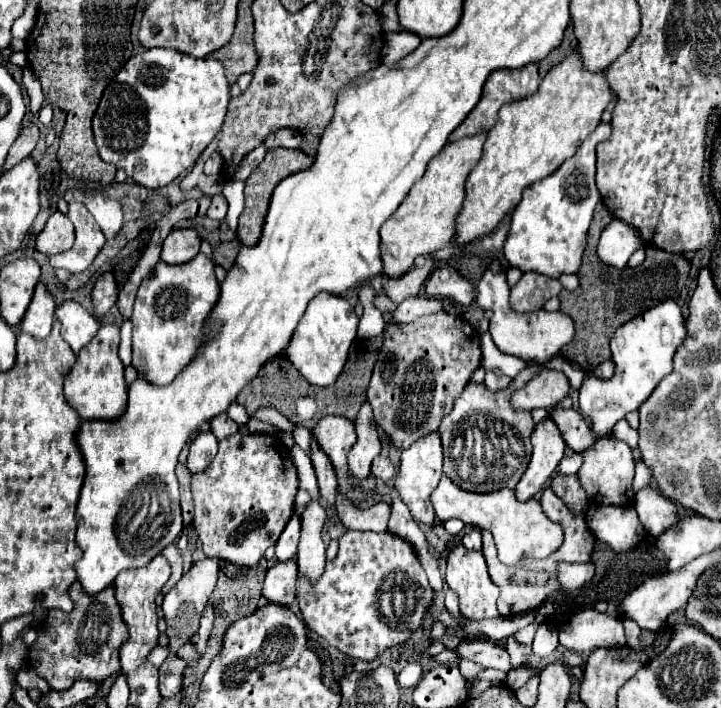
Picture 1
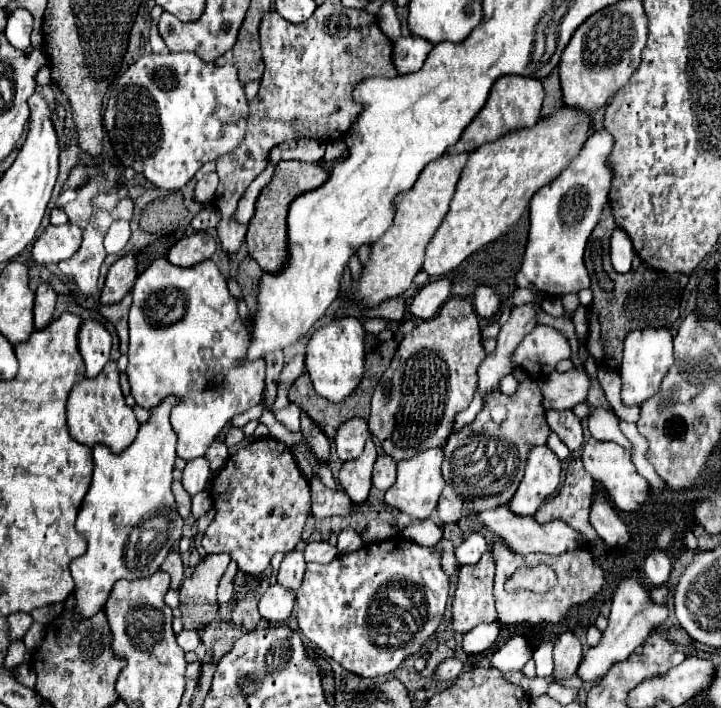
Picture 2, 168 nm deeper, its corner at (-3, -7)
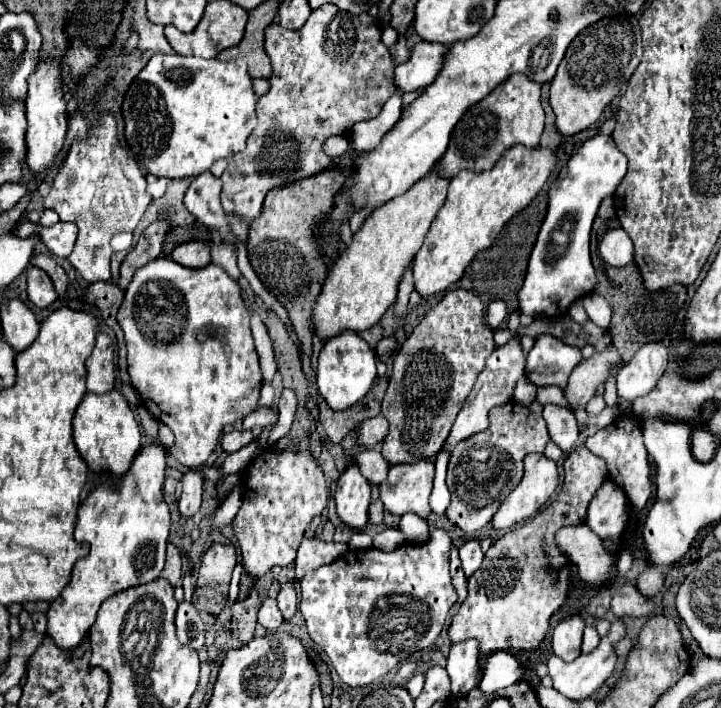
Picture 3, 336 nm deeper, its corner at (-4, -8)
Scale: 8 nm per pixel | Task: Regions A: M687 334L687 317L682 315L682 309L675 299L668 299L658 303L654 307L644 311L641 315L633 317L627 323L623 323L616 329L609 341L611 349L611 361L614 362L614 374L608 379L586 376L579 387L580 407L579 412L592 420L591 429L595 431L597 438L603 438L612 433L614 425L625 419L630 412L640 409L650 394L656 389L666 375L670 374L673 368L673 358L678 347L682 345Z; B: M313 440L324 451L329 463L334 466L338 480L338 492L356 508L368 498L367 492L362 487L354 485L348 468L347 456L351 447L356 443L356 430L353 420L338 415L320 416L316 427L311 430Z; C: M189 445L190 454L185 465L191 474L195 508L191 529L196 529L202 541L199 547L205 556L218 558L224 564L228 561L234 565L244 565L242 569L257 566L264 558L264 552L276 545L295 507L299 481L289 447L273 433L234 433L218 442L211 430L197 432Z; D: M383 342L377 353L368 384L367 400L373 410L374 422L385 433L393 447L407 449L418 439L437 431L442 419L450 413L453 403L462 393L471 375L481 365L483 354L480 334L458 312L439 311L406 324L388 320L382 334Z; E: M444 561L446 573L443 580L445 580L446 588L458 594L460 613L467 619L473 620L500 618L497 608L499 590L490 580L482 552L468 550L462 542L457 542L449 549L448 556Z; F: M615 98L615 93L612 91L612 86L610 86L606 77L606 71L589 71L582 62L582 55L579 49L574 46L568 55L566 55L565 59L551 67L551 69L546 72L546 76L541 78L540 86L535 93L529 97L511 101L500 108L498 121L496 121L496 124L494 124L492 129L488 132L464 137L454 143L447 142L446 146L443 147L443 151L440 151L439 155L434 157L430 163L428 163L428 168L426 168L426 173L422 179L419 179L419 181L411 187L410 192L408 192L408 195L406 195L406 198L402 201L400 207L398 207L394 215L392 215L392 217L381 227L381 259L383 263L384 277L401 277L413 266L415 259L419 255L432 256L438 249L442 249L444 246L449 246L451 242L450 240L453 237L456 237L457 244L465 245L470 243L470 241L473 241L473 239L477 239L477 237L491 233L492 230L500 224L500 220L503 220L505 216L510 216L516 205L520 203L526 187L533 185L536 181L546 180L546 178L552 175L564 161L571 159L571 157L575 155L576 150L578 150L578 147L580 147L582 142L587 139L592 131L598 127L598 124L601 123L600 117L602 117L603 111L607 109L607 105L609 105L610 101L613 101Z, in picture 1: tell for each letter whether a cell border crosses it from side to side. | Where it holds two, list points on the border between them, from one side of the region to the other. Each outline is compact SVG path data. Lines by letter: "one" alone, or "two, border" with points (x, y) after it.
A: one
B: one
C: two, border (219, 442), (217, 451), (209, 463), (202, 470), (191, 474)
D: one
E: one
F: two, border (487, 132), (481, 156), (466, 179), (463, 204), (455, 222), (455, 236)

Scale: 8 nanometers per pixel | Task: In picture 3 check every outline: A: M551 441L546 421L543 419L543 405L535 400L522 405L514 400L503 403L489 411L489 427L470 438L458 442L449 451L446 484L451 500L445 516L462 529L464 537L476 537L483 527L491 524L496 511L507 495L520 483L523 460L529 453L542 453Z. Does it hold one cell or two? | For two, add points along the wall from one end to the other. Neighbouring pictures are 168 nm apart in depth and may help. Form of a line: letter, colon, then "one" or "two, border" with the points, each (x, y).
A: one

